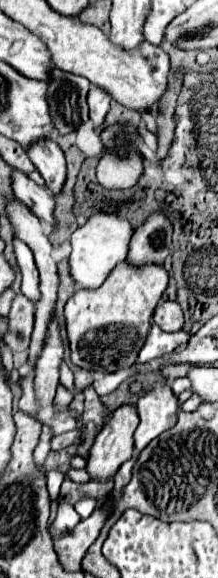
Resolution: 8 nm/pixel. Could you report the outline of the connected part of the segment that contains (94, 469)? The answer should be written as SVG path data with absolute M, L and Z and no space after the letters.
M131 403L119 405L109 421L97 433L89 457L87 457L87 471L97 481L111 479L121 463L131 459L133 455L133 431L139 425L137 409Z

